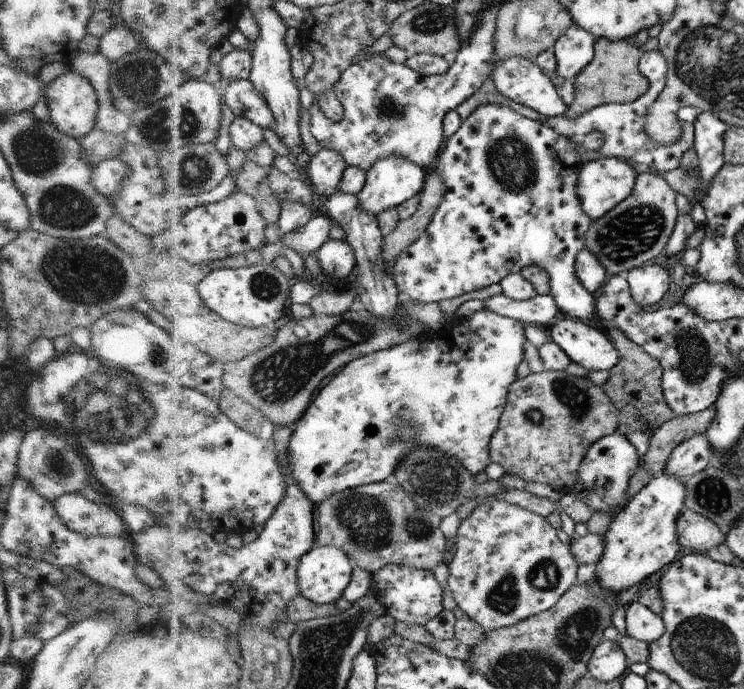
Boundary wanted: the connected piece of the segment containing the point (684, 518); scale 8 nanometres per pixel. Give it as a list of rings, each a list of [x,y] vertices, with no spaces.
[[[686,509],[677,524],[677,534],[687,552],[707,553],[725,542],[725,532],[702,514]]]

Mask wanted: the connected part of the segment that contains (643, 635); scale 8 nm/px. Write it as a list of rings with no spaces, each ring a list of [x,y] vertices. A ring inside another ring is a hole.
[[[638,600],[627,603],[627,634],[650,645],[664,635],[665,625],[661,616],[657,616]]]

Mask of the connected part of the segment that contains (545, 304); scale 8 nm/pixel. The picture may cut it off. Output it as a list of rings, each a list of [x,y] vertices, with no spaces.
[[[500,294],[484,300],[485,309],[516,319],[526,325],[545,329],[563,317],[551,295],[537,295],[526,301],[516,301]]]

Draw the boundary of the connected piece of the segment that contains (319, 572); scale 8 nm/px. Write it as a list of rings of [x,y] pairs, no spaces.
[[[333,545],[319,546],[302,558],[299,584],[308,599],[335,604],[352,583],[356,565],[344,550]]]

